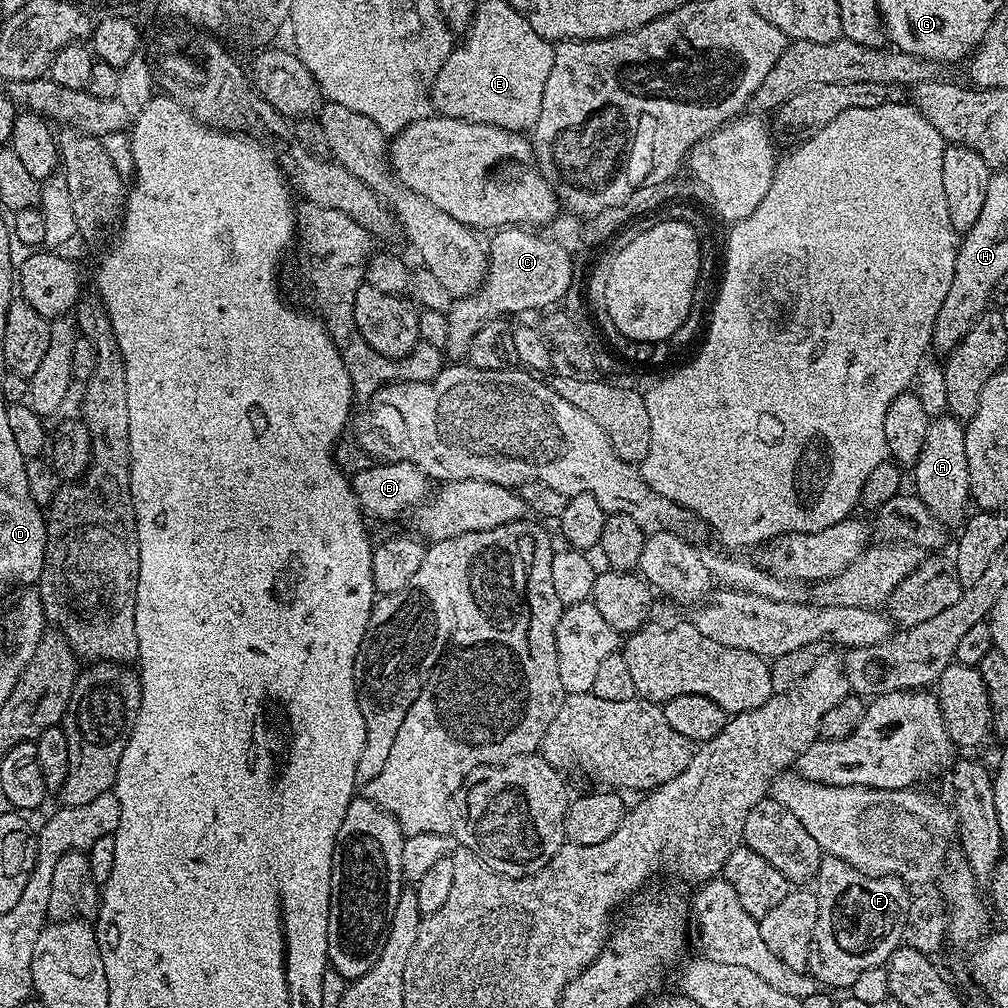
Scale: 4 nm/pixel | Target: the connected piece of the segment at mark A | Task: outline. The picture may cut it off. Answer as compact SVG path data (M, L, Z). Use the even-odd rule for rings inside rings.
M945 414L929 419L926 442L922 446L918 462L914 465L914 472L915 495L919 496L922 502L926 502L926 506L939 520L960 522L965 519L970 508L970 474L966 466L964 424L955 416Z

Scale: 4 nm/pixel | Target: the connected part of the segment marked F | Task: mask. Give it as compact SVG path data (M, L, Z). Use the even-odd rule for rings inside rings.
M825 855L816 872L814 891L818 902L818 922L814 922L807 971L821 985L829 984L824 985L829 989L851 989L852 984L858 982L858 974L862 970L887 965L890 954L894 954L894 950L900 947L908 913L909 885L897 876L871 876L850 866L842 858Z

